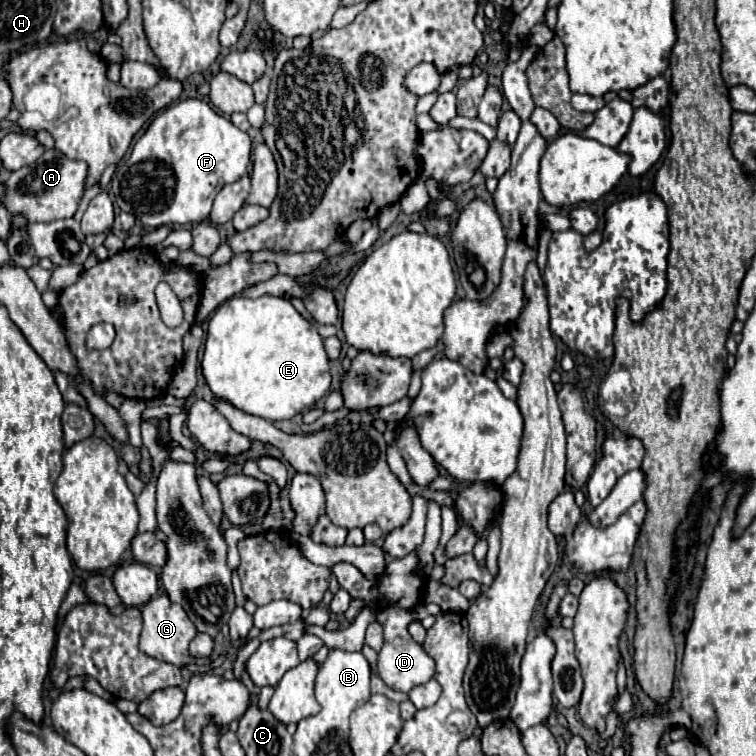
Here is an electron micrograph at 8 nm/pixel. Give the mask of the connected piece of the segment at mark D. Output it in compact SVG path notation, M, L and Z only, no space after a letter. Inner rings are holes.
M386 607L376 613L376 621L384 627L384 645L382 645L382 651L378 653L378 671L382 681L390 689L404 691L404 693L408 693L416 685L430 681L434 677L434 659L408 633L412 613L400 607Z

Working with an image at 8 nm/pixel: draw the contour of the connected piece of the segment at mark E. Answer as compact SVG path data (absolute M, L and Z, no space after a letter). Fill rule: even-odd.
M230 297L212 315L202 373L216 397L244 413L282 421L308 411L330 387L330 359L316 325L304 319L286 297Z

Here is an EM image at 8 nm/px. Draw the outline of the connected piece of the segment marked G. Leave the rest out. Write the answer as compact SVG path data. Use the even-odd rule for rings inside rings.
M158 595L152 597L144 609L142 609L142 617L144 617L144 627L142 627L142 635L140 635L140 649L142 653L156 657L160 661L172 663L172 665L186 665L186 663L196 663L196 665L206 665L212 660L207 658L193 658L188 655L188 643L196 637L196 627L190 621L190 617L186 615L186 611L182 609L182 605L172 603L168 599L168 595Z

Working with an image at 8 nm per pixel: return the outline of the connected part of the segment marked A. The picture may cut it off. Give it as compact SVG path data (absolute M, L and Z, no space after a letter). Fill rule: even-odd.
M48 149L34 165L12 171L10 179L6 181L8 191L4 197L4 207L10 213L22 213L28 219L28 223L58 221L72 217L86 189L86 175L88 175L86 161L68 159L58 149Z

